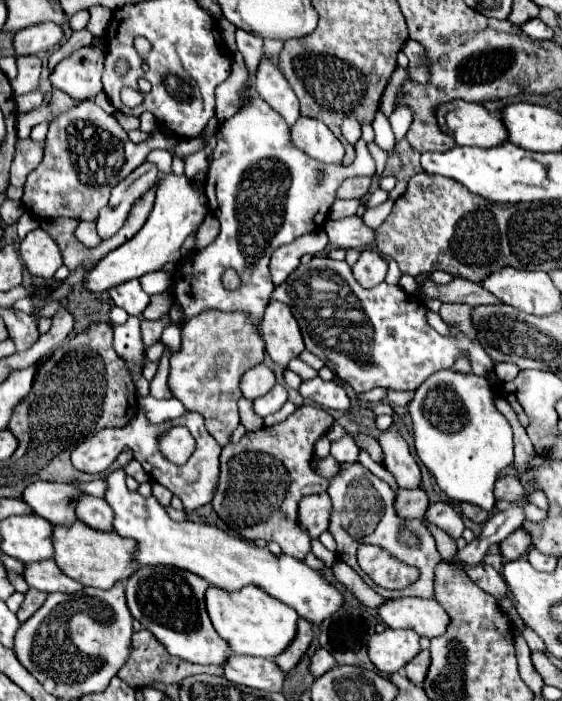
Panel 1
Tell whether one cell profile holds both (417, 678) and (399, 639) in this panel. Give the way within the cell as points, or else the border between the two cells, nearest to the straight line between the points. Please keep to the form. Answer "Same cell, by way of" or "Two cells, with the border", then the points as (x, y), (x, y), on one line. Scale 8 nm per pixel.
Two cells, with the border (403, 671), (404, 666), (406, 666), (406, 664), (409, 664), (409, 661), (415, 659), (415, 657), (419, 655), (419, 653), (423, 650)

